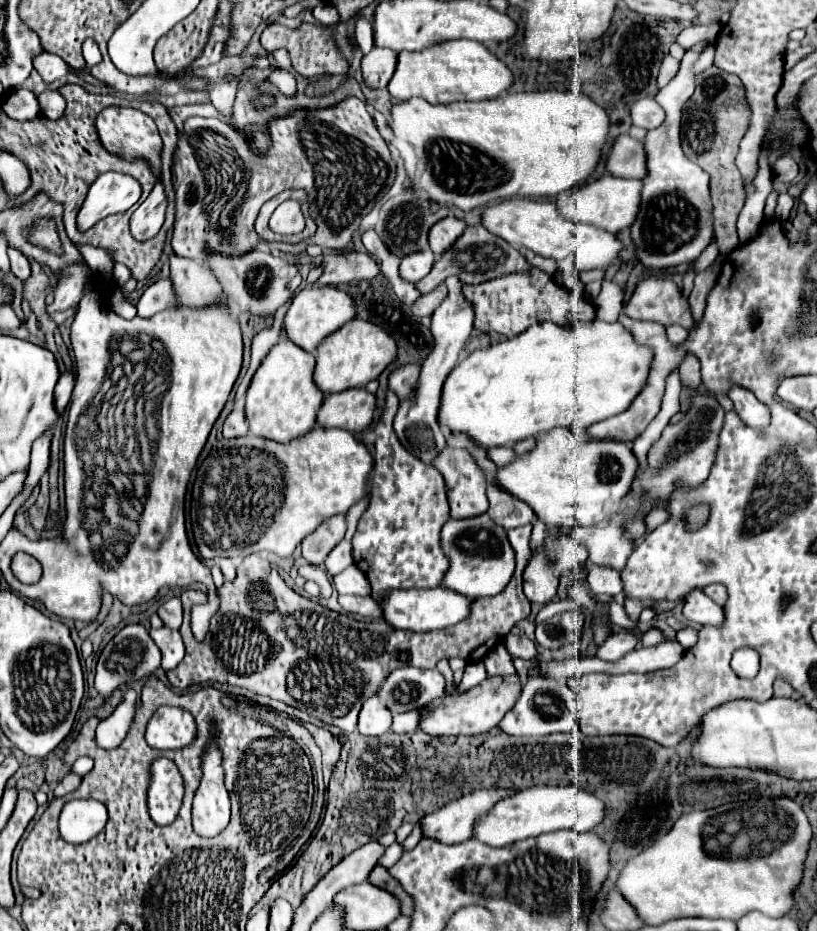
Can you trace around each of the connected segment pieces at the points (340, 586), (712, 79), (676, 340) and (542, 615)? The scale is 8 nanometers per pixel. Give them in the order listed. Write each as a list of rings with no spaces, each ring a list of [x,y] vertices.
[[[351,565],[345,571],[341,571],[339,575],[335,575],[333,583],[341,595],[359,595],[359,597],[371,595],[371,585],[369,585],[365,573],[357,565]]]
[[[711,67],[697,75],[695,93],[685,105],[683,111],[683,129],[681,141],[685,155],[705,169],[711,177],[709,191],[713,203],[713,229],[719,243],[721,255],[731,253],[737,245],[737,215],[743,207],[745,195],[741,193],[741,173],[735,165],[735,155],[739,149],[739,141],[745,135],[745,127],[749,123],[749,109],[745,107],[745,89],[737,75],[725,73],[719,67]]]
[[[667,327],[667,339],[673,343],[673,345],[679,345],[679,343],[683,343],[685,339],[687,339],[687,329],[683,329],[683,327]]]
[[[563,599],[563,601],[551,601],[551,603],[547,603],[541,611],[539,611],[539,615],[535,617],[535,623],[539,625],[541,621],[545,621],[545,619],[549,619],[549,617],[553,617],[553,615],[559,615],[559,613],[565,613],[565,611],[569,611],[569,609],[579,609],[579,605],[573,601],[573,599]]]

